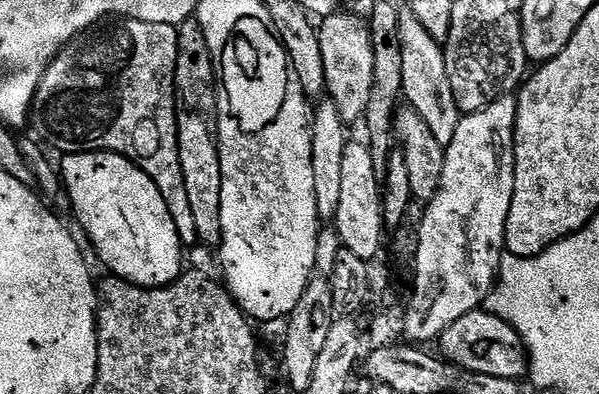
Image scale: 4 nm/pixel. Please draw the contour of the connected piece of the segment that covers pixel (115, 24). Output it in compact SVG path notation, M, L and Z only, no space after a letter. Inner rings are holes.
M111 18L96 24L80 36L73 37L52 60L35 95L33 124L43 131L44 138L59 154L116 152L132 160L142 172L153 178L157 190L161 190L169 206L169 214L173 214L173 226L177 226L183 247L191 250L199 244L199 235L185 191L185 174L181 174L177 142L179 111L175 109L175 71L178 45L179 29L174 24L150 24L126 18Z

